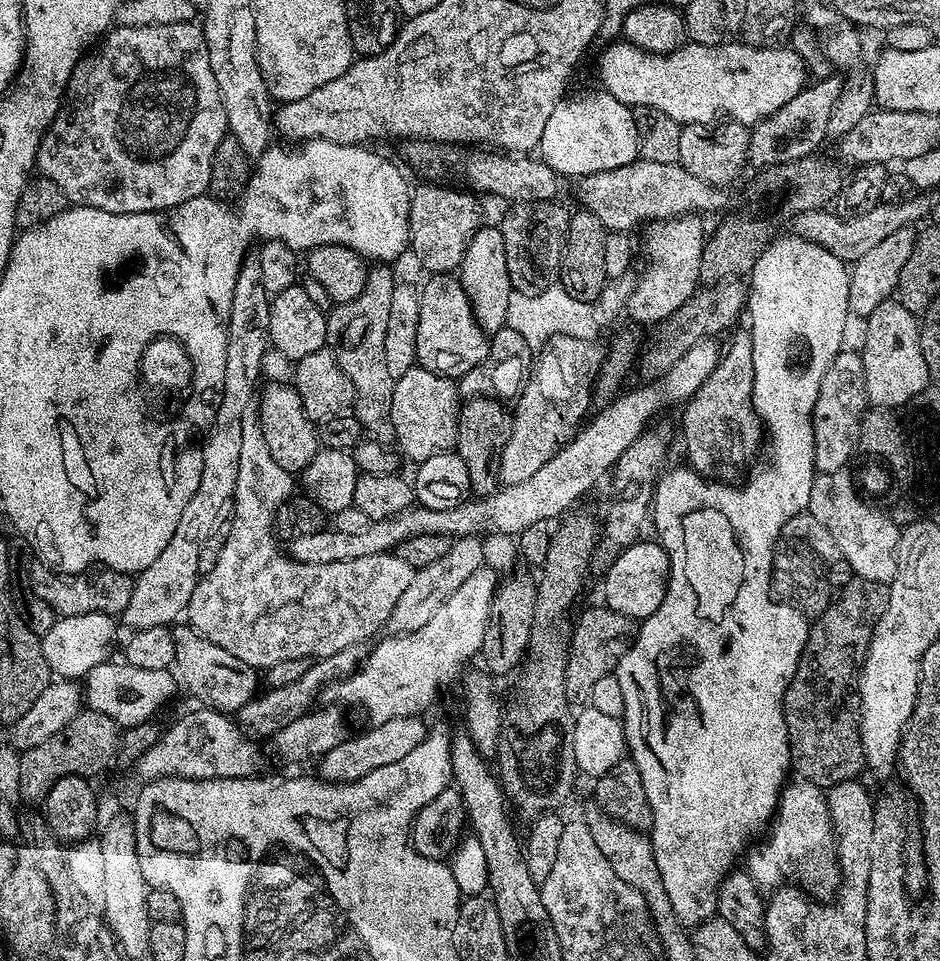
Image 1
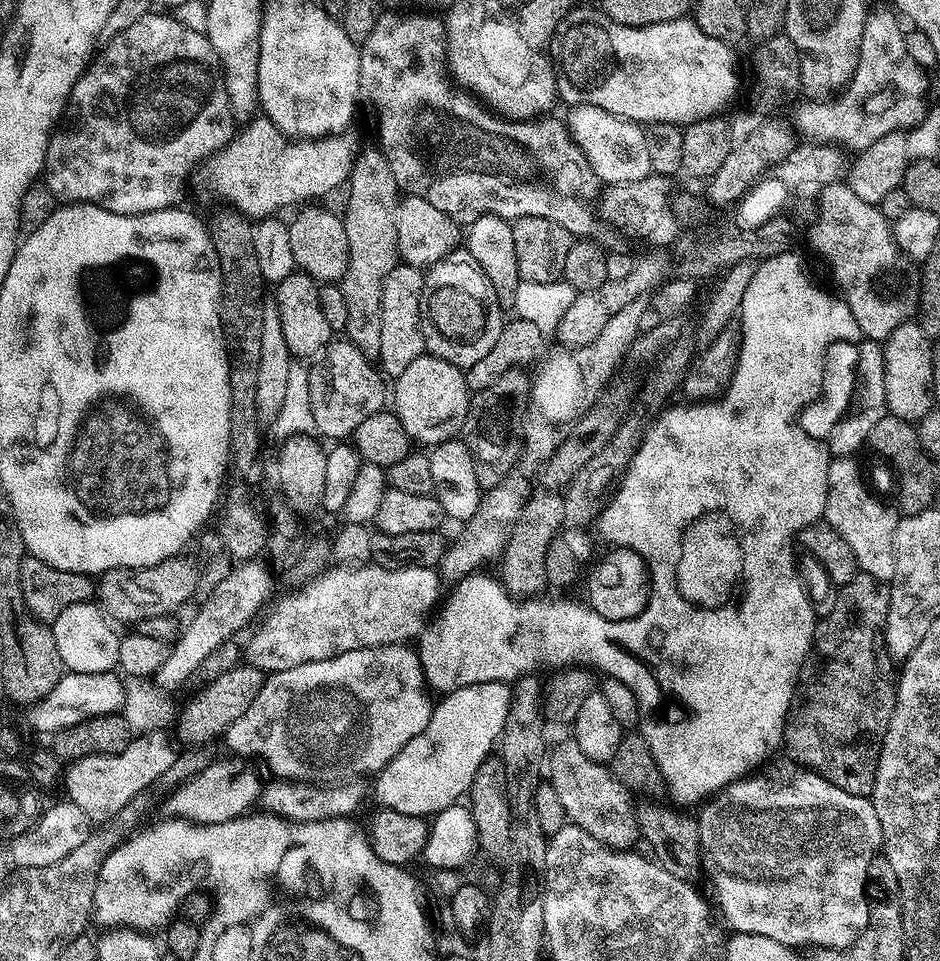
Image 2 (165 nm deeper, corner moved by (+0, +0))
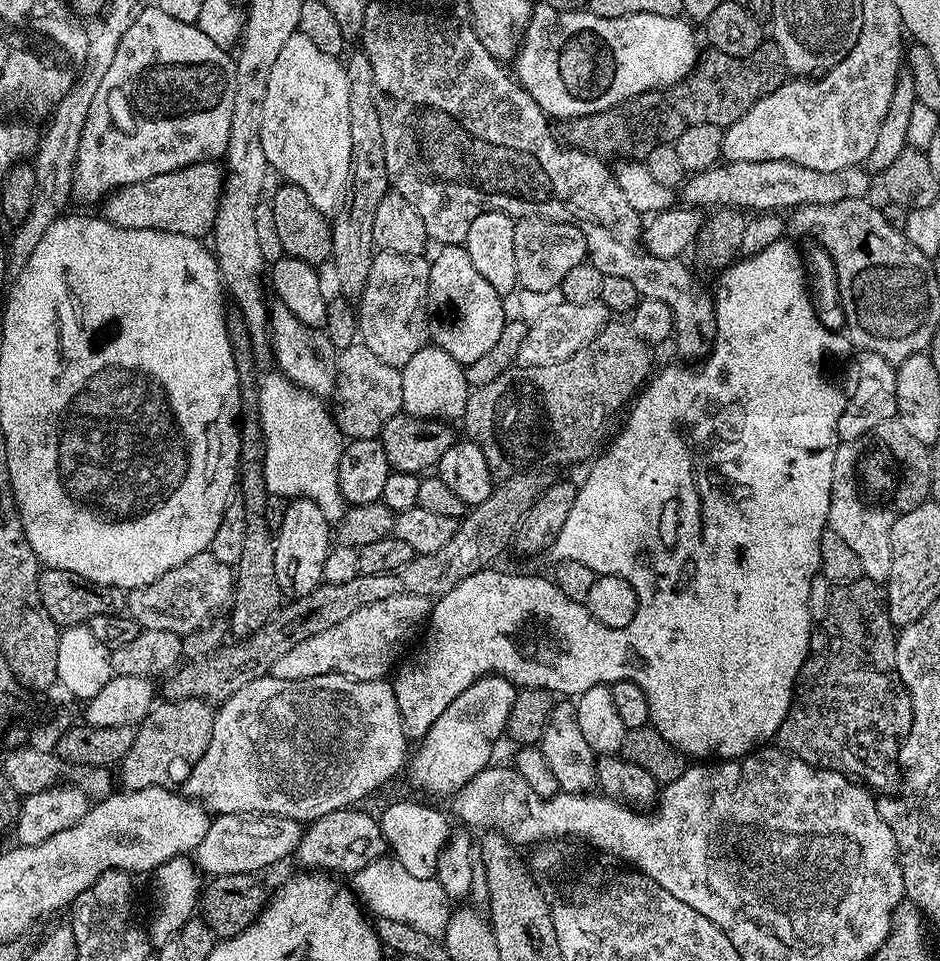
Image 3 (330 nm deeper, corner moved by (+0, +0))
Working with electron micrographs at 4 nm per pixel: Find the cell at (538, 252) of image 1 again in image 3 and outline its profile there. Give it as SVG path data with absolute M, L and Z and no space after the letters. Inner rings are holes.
M522 216L514 226L514 259L518 270L517 285L523 290L554 290L560 286L562 278L574 270L574 266L585 263L588 255L586 238L582 230L573 224L563 224L557 220L544 220L540 216Z

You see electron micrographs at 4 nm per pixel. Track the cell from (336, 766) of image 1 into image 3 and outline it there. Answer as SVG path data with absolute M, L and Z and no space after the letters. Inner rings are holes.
M255 812L219 814L209 823L206 838L198 842L194 863L205 877L228 874L260 874L263 868L291 857L305 829L301 821L285 816L261 816Z

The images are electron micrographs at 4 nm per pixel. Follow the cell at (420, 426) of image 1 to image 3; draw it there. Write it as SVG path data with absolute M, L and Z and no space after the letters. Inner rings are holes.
M429 346L418 350L418 354L414 354L414 358L410 358L410 362L400 369L403 411L409 416L421 416L427 420L459 421L466 410L470 391L464 369L463 363L455 361L440 347Z

